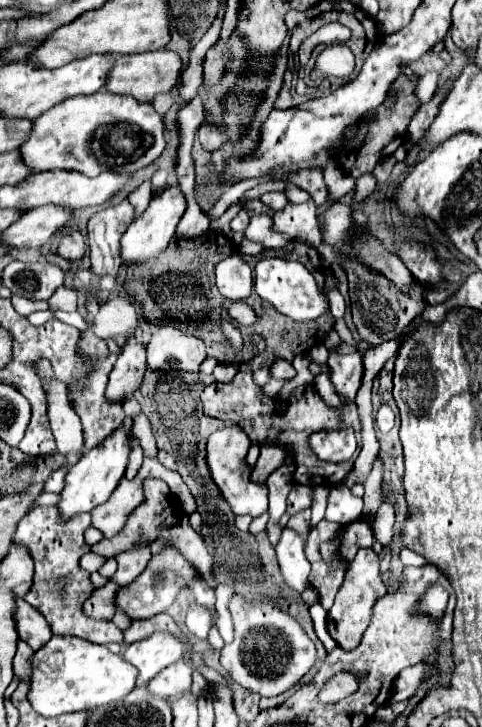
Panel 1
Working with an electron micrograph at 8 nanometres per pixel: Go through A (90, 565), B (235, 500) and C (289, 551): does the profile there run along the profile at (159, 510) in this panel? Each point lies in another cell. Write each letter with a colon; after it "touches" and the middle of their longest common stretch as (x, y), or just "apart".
A: touches (98, 554)
B: apart
C: apart

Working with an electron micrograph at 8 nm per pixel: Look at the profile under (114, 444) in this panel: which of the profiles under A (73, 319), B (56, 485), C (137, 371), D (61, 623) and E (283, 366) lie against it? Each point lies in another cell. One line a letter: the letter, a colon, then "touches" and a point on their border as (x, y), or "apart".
A: apart
B: touches (63, 481)
C: apart
D: touches (69, 519)
E: apart

